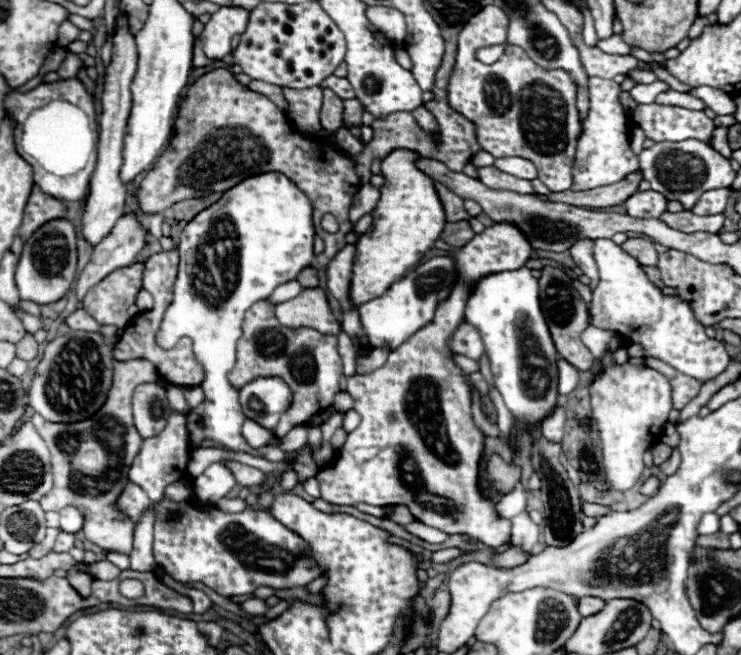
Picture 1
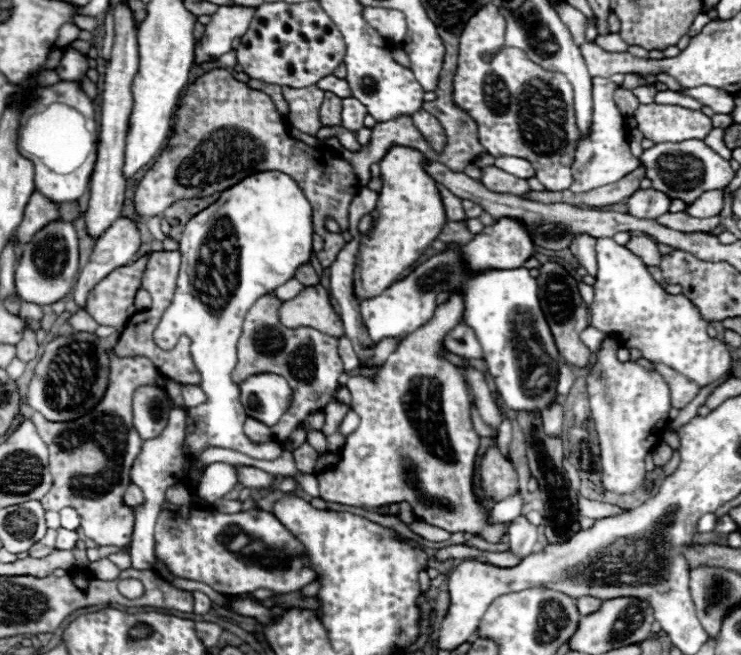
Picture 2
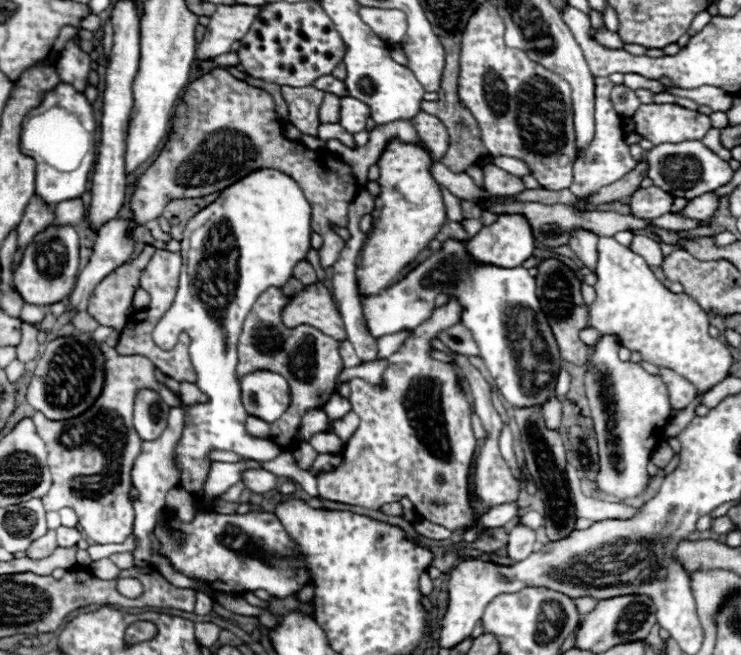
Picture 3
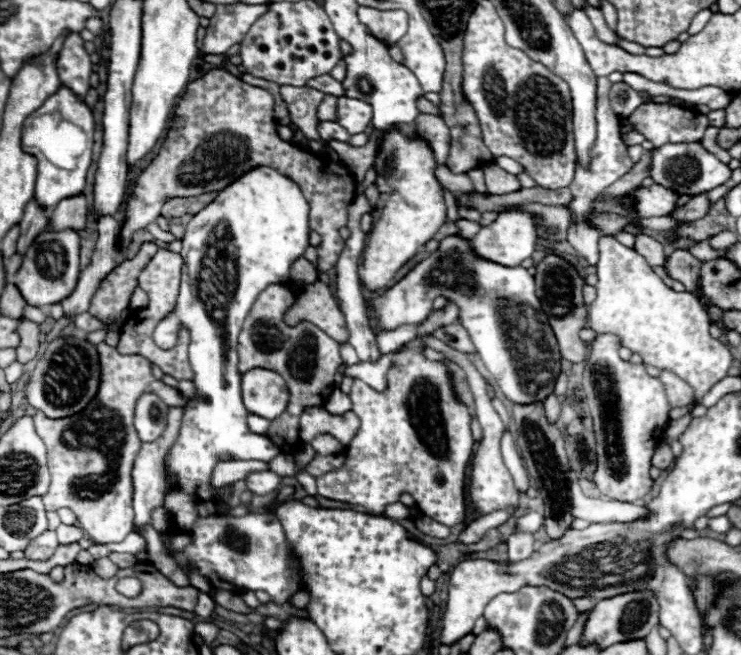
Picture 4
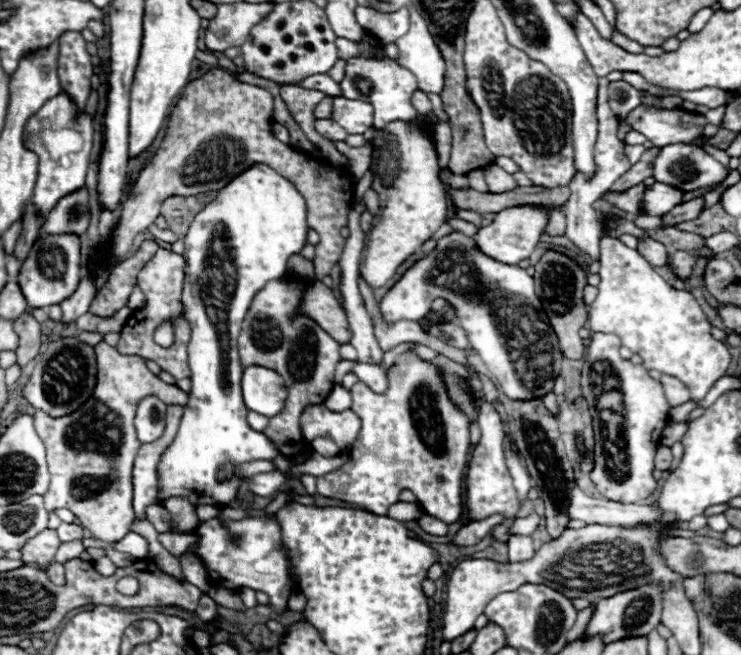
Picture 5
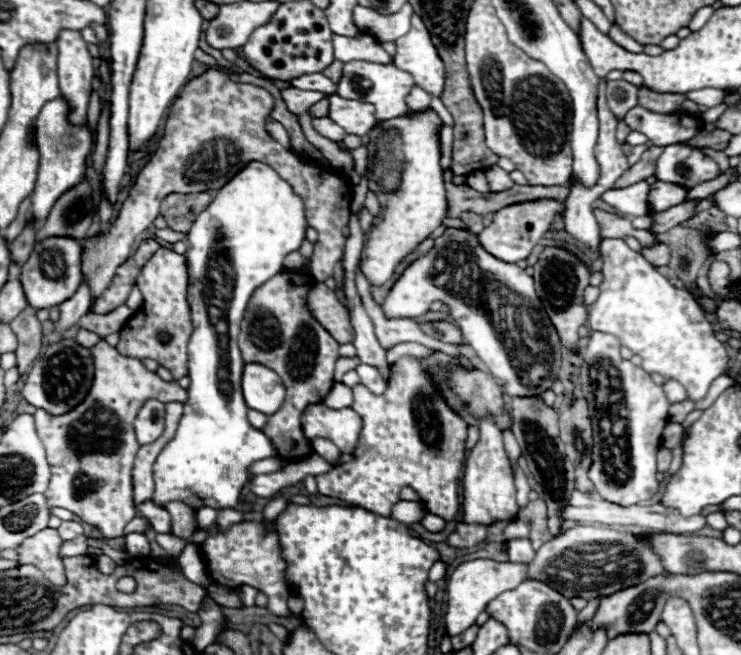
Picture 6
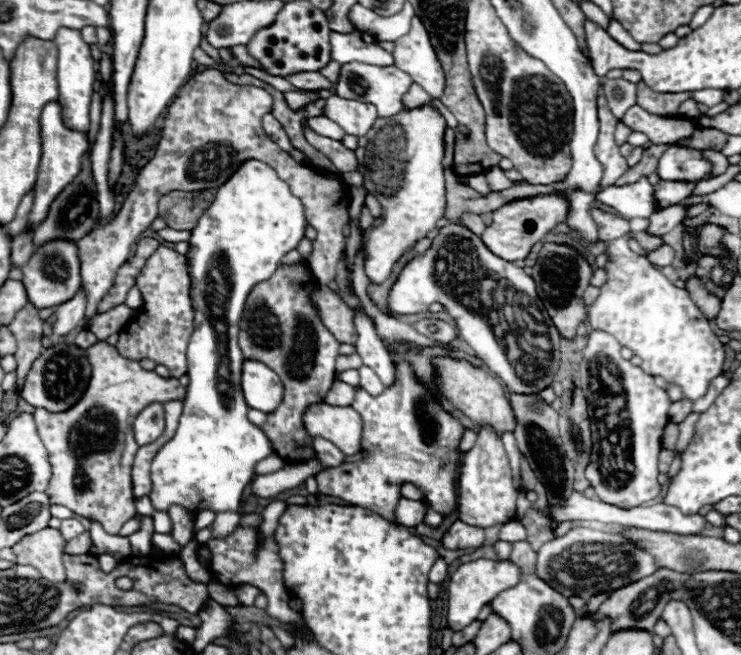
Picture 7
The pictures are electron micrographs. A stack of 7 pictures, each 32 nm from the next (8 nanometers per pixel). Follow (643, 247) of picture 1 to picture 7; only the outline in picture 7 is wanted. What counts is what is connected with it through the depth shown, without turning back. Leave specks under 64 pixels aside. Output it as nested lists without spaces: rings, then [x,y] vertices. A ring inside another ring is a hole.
[[[664,244],[664,246],[660,246],[658,250],[648,252],[646,258],[648,258],[652,264],[656,264],[656,266],[666,266],[666,264],[672,262],[672,258],[674,258],[674,250],[672,250],[670,246]]]

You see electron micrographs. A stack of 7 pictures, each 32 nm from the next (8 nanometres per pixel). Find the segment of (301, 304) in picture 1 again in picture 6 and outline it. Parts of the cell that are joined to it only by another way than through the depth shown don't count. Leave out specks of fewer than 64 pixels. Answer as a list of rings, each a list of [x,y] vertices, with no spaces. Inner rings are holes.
[[[316,282],[314,288],[308,292],[306,306],[312,316],[320,322],[320,326],[334,336],[334,340],[338,340],[340,344],[348,344],[354,340],[348,310],[328,286]]]

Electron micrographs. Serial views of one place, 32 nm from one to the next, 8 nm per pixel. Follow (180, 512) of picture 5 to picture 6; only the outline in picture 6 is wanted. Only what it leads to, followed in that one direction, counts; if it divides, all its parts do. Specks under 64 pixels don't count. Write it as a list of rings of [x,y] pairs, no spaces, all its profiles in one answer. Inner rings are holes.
[[[168,502],[166,510],[172,518],[172,534],[180,538],[188,538],[196,532],[196,512],[184,502]]]

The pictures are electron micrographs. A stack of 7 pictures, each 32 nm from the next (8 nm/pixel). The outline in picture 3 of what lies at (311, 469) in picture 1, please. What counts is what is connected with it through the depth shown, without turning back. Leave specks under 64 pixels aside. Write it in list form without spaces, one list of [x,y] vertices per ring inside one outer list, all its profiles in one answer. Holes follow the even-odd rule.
[[[301,442],[297,449],[293,452],[297,466],[308,471],[318,453],[310,446],[308,442]]]

